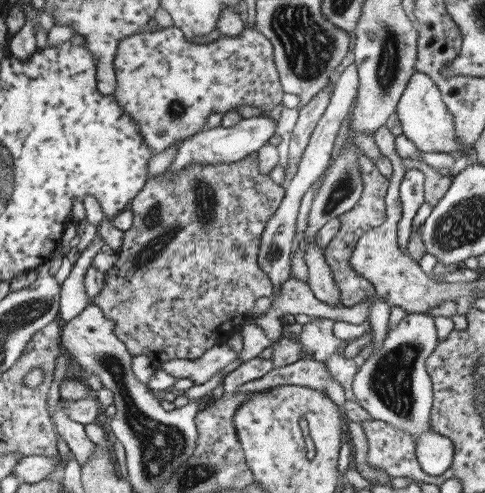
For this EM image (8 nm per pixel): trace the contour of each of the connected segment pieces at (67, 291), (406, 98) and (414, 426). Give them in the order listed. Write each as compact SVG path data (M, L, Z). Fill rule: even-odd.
M98 232L81 253L71 273L61 285L60 315L58 319L64 321L64 324L74 321L74 318L77 318L78 314L81 314L82 310L89 306L91 299L86 292L84 277L86 276L86 270L92 265L94 256L100 252L102 246L104 246L104 241L102 241L102 236Z
M415 71L406 90L402 93L396 114L402 125L403 134L412 141L422 152L446 152L456 158L467 152L468 149L458 141L454 131L452 114L448 111L446 103L442 100L440 89L422 72Z
M408 314L396 328L392 328L384 342L383 348L379 352L372 354L364 362L361 368L358 368L354 380L352 380L352 390L356 395L356 400L368 411L373 419L386 422L391 426L406 432L416 443L416 458L420 467L428 475L444 474L454 460L454 445L447 437L435 434L431 428L431 410L433 407L432 381L426 369L426 360L432 355L436 344L438 344L437 330L434 317L428 314Z

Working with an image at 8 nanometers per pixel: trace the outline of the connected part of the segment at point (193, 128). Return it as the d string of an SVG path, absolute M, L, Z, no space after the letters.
M174 26L132 34L120 40L113 67L117 79L117 88L113 95L118 99L124 113L128 113L132 121L138 124L144 143L154 154L205 130L212 112L222 115L242 105L262 107L264 112L268 112L282 102L285 94L274 62L274 47L256 26L244 26L240 35L221 35L207 44L188 42L181 30Z

